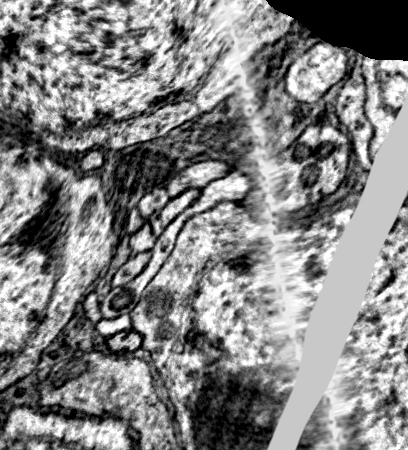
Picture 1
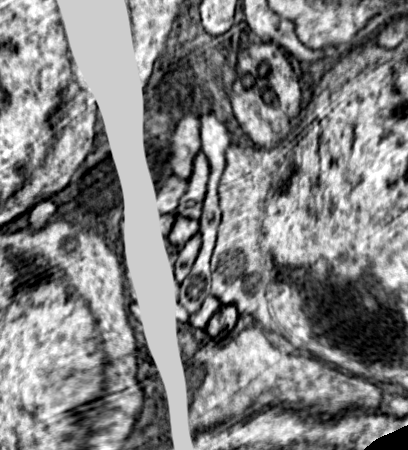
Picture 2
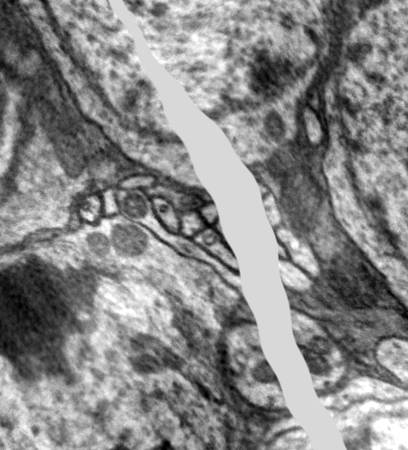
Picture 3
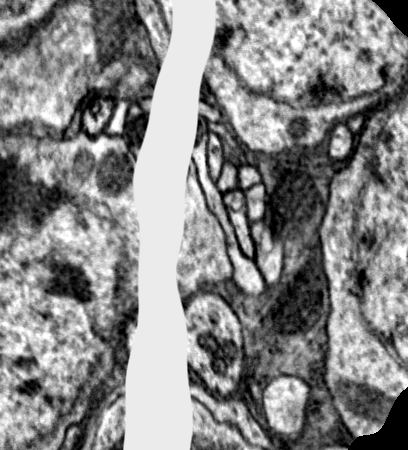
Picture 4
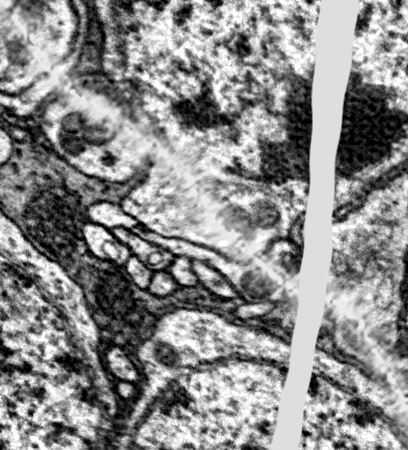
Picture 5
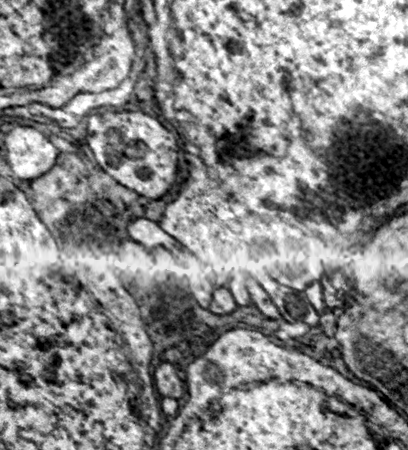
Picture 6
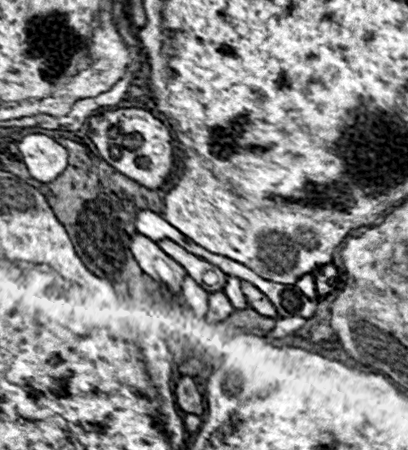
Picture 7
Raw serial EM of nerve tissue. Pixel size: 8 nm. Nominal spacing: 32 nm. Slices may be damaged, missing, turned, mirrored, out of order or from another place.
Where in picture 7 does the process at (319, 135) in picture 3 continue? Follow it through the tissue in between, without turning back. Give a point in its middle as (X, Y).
(188, 399)

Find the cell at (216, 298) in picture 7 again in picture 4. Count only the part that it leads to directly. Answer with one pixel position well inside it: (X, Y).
(247, 176)

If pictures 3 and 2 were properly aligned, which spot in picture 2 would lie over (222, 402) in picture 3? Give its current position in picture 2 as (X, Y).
(317, 119)

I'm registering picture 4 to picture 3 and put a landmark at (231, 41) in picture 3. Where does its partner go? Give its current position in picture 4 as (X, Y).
(307, 48)

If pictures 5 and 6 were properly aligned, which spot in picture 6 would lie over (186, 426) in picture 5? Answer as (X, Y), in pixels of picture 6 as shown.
(220, 442)

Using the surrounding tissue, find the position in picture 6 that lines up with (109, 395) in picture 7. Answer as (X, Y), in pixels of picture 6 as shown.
(92, 381)

